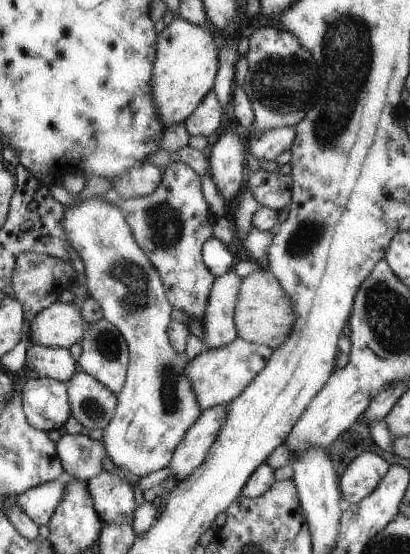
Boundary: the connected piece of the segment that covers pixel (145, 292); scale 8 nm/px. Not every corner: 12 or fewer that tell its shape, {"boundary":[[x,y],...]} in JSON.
{"boundary":[[101,196],[65,210],[85,287],[128,345],[103,429],[142,478],[203,412],[161,276]]}

